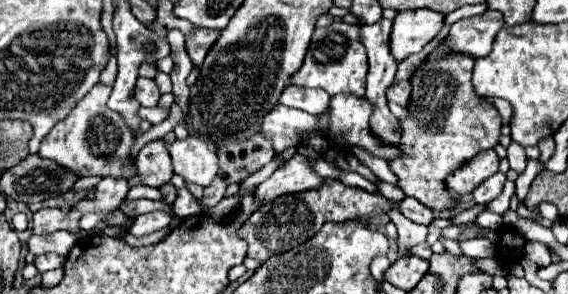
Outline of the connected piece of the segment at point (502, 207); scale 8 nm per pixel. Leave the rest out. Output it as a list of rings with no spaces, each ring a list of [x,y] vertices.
[[[505,182],[505,188],[501,192],[501,196],[497,196],[493,202],[487,204],[487,210],[491,212],[497,212],[497,214],[505,214],[509,210],[509,202],[515,194],[515,184],[513,182]]]

